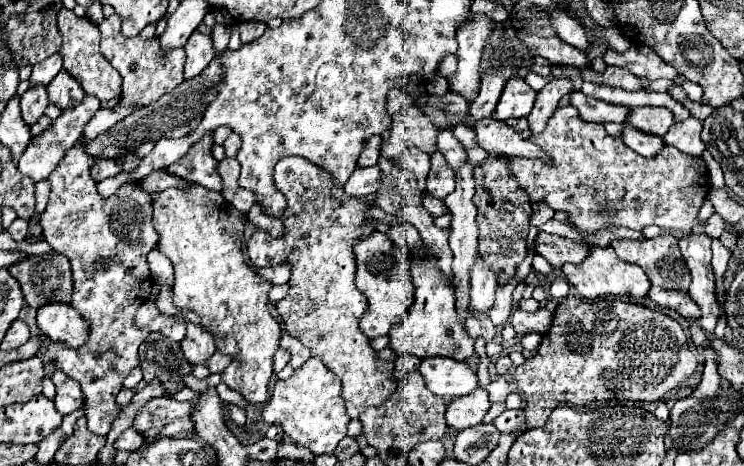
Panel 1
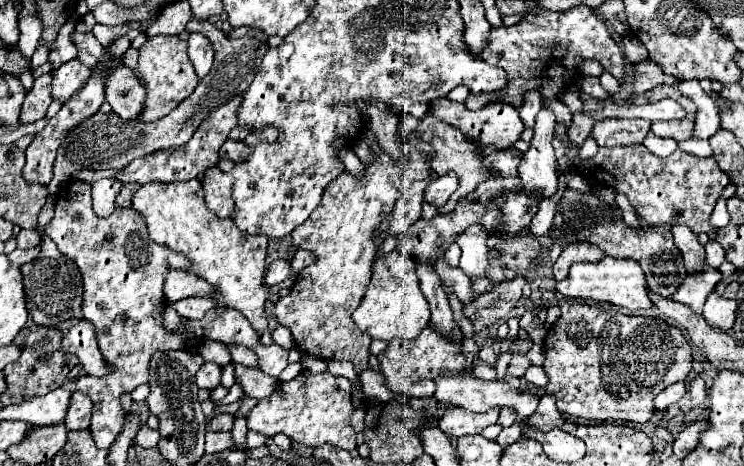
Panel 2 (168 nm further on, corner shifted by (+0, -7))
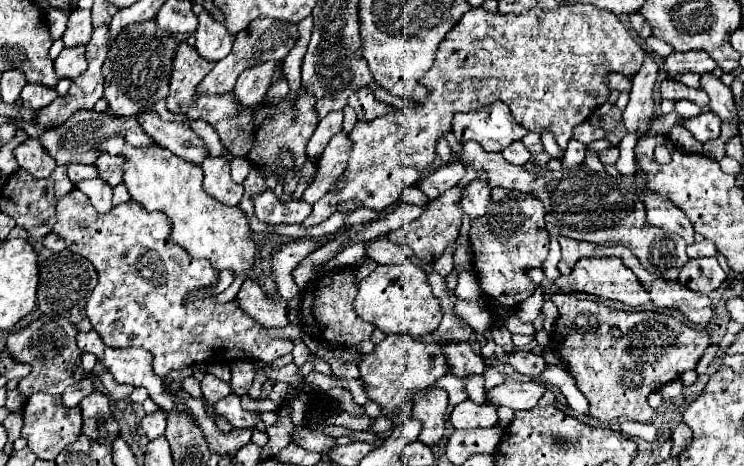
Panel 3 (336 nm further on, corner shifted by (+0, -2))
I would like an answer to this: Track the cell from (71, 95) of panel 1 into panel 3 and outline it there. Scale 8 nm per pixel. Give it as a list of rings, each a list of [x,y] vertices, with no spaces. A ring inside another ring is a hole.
[[[85,46],[63,48],[63,52],[55,60],[55,72],[57,72],[59,78],[71,78],[71,80],[75,80],[85,70],[87,70]]]

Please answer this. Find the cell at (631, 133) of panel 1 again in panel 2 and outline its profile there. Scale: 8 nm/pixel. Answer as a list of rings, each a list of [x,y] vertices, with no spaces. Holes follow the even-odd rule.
[[[603,119],[591,131],[597,145],[603,147],[625,147],[625,145],[641,145],[649,133],[651,121],[643,119]]]

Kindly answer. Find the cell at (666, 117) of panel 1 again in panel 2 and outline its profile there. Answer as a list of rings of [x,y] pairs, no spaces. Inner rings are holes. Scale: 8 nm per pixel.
[[[671,119],[671,121],[653,121],[651,133],[657,137],[673,137],[677,141],[685,141],[693,133],[693,121],[689,119]]]

